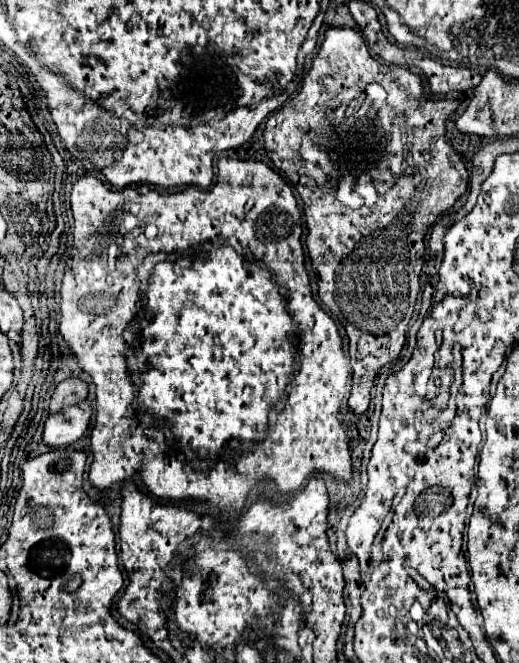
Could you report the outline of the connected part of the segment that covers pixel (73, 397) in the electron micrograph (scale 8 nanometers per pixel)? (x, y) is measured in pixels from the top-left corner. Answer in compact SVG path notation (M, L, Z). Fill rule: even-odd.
M68 378L60 382L50 398L50 412L58 412L62 406L78 404L86 400L88 396L88 384L82 382L80 378Z

